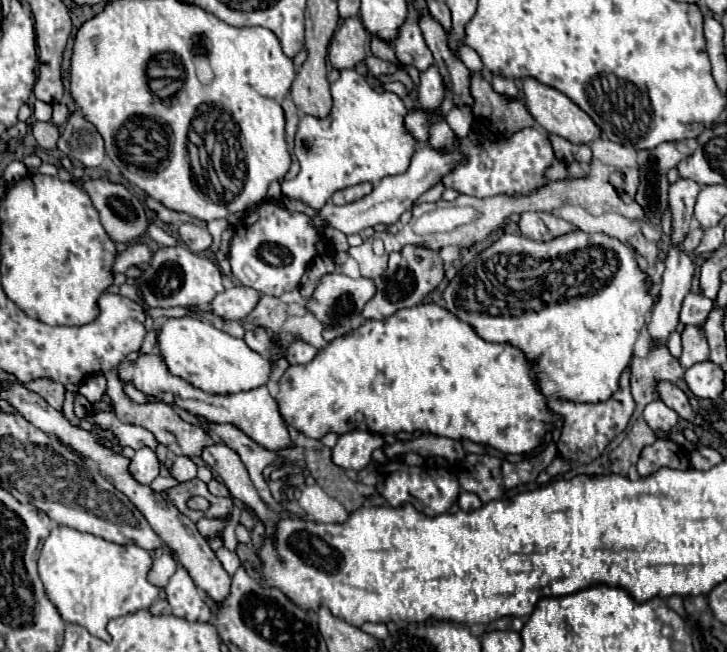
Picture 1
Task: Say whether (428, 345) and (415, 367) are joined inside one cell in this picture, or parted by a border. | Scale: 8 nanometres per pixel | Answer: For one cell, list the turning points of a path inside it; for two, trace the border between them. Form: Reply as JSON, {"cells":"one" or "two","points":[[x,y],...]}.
{"cells":"one","points":[[425,358]]}

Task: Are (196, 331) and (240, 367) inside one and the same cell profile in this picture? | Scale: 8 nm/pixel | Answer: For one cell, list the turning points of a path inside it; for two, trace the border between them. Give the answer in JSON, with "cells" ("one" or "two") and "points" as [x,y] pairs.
{"cells":"one","points":[[222,342]]}

